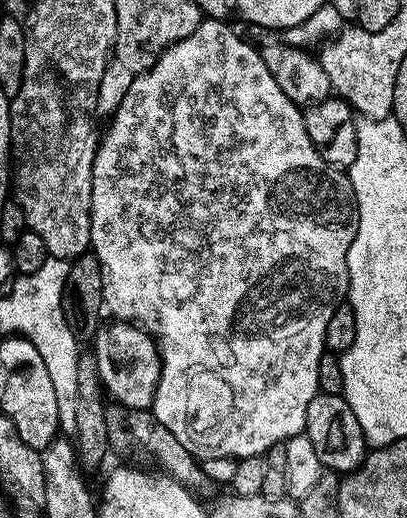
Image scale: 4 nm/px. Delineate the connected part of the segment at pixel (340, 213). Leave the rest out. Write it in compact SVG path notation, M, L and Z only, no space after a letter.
M204 18L189 37L177 41L168 47L158 61L152 65L151 70L137 77L133 85L121 97L121 105L117 105L115 114L110 116L107 132L102 132L101 142L95 148L95 160L91 170L91 245L90 250L97 257L97 261L103 270L103 302L108 312L115 314L114 318L119 321L130 321L136 325L142 325L152 336L157 337L157 346L161 356L161 366L159 368L159 384L155 390L155 402L153 410L157 421L189 449L191 455L202 461L213 457L229 457L233 460L263 455L270 447L292 439L295 435L304 434L307 425L307 414L309 413L309 401L313 401L315 395L320 394L319 382L317 381L317 365L319 358L325 354L325 333L326 327L333 317L333 313L338 309L340 303L347 299L347 282L349 281L349 269L347 268L347 254L349 245L353 245L353 237L359 228L359 203L355 200L355 190L350 178L340 168L325 166L322 154L318 147L309 141L309 133L305 129L303 120L304 112L300 104L294 103L285 93L281 93L281 85L273 81L273 73L265 65L262 54L255 51L231 28L230 22L222 19Z

